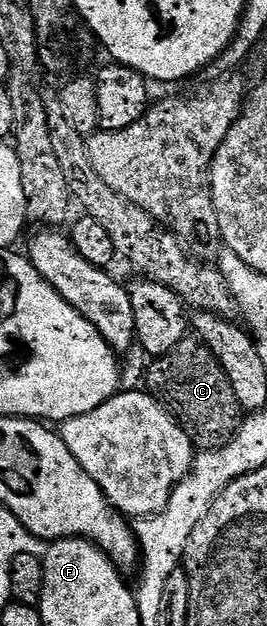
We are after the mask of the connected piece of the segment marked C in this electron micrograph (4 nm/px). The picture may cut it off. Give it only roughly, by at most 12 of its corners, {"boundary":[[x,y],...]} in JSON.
{"boundary":[[197,335],[149,364],[145,388],[195,450],[232,443],[244,411]]}

